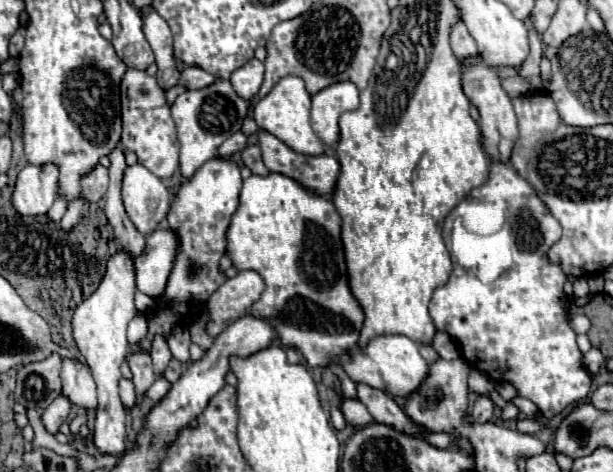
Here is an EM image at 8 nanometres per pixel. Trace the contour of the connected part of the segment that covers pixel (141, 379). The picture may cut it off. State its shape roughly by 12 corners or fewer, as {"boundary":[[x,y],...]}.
{"boundary":[[132,353],[128,365],[136,387],[136,405],[156,381],[152,359],[146,353]]}

